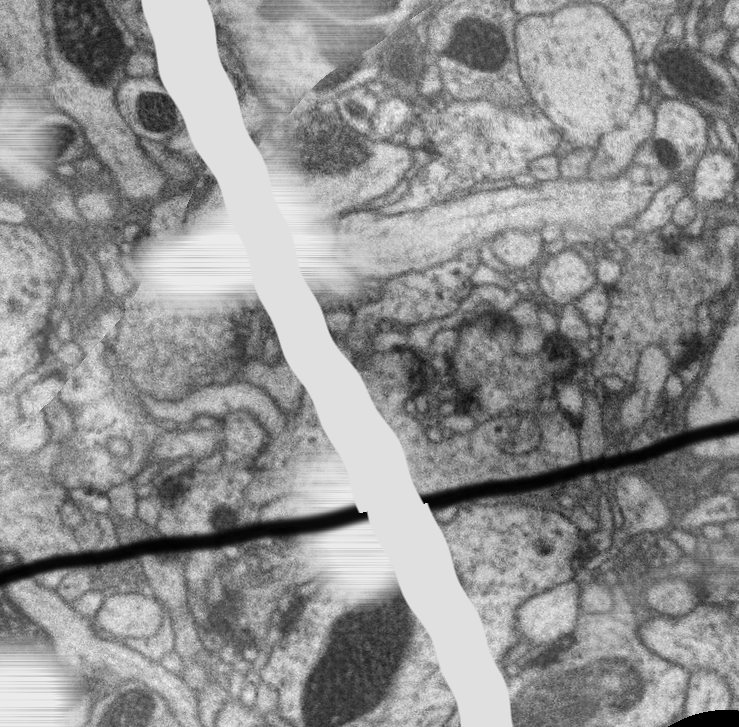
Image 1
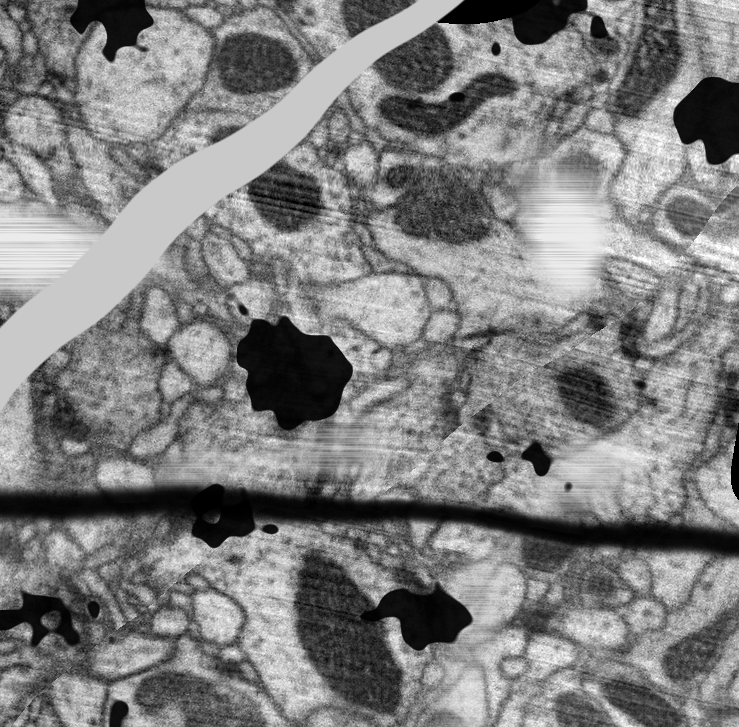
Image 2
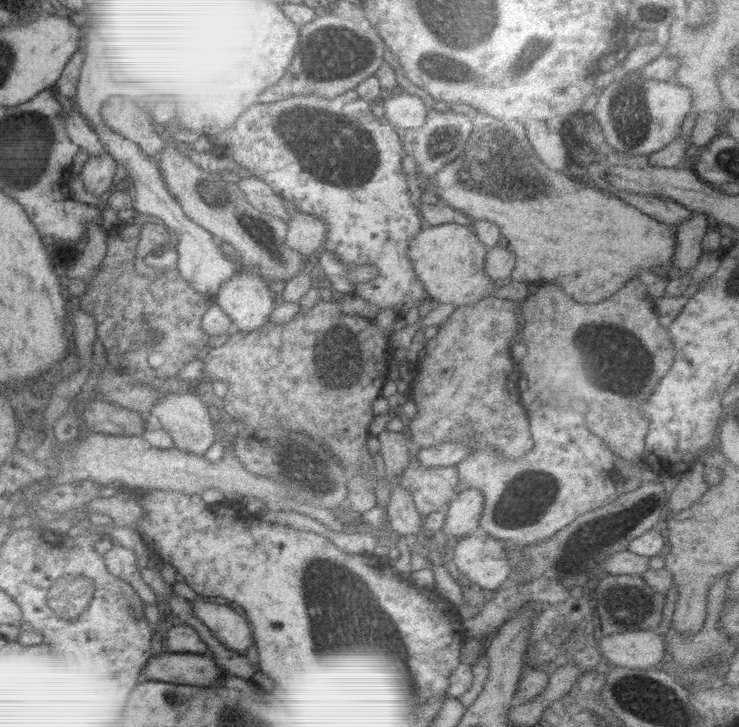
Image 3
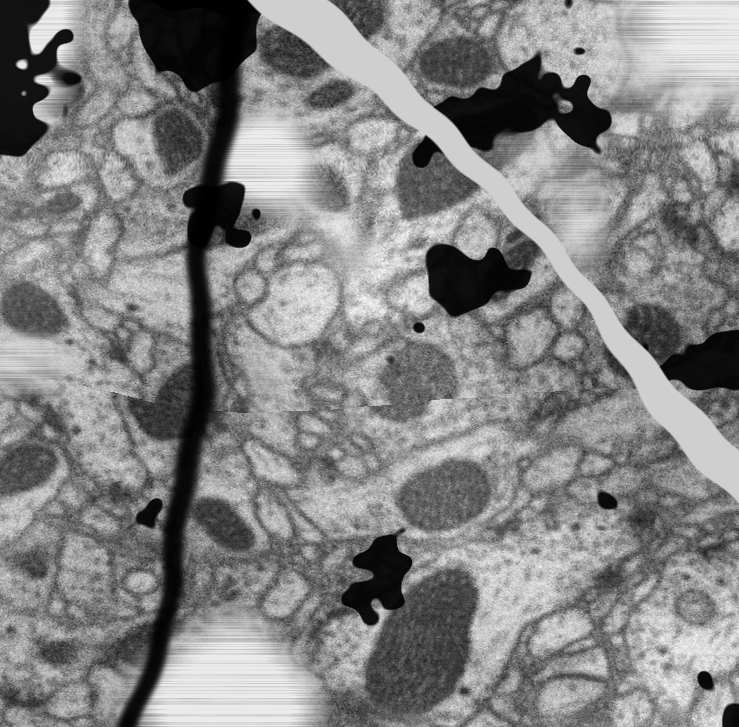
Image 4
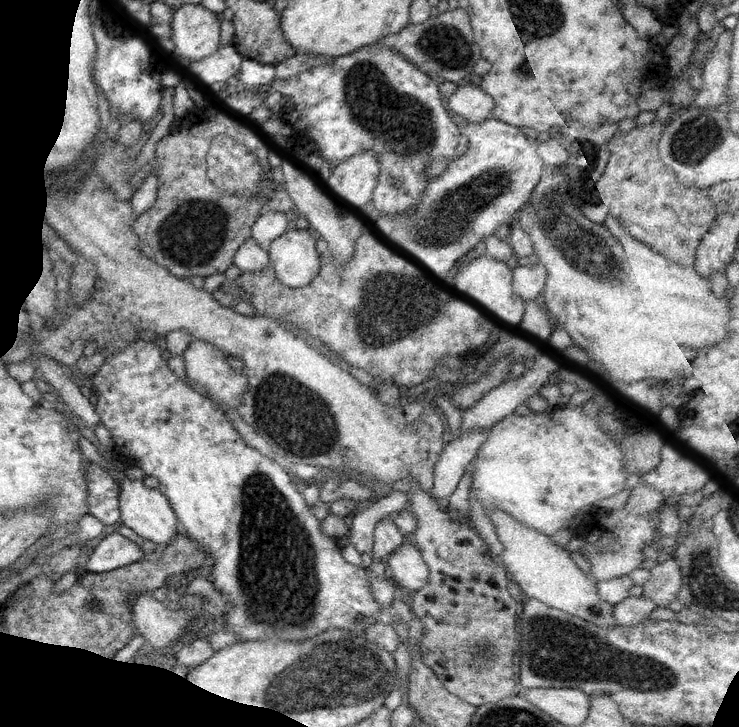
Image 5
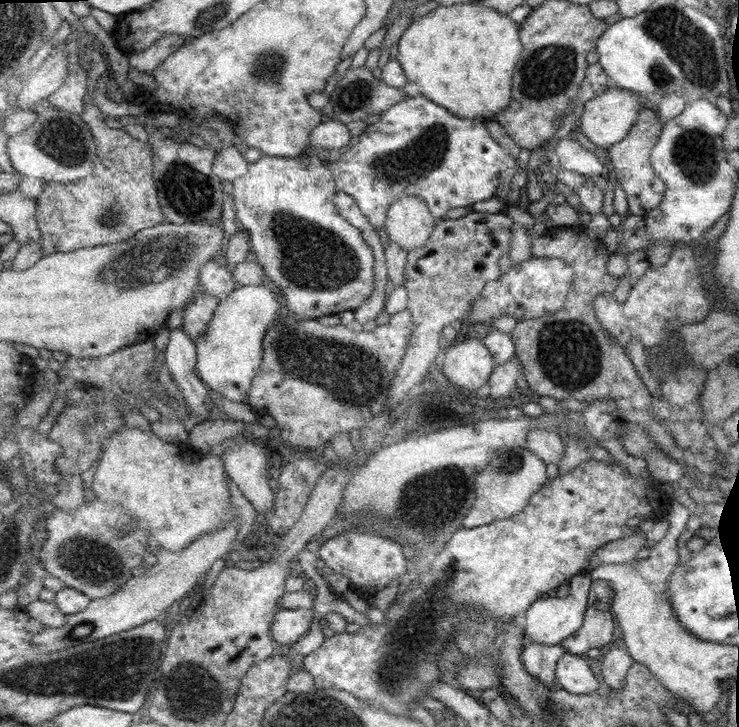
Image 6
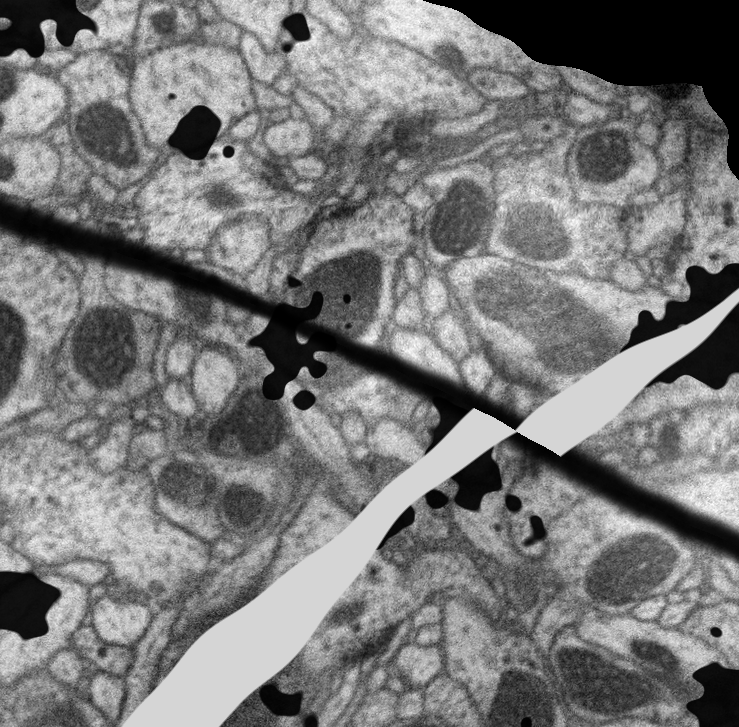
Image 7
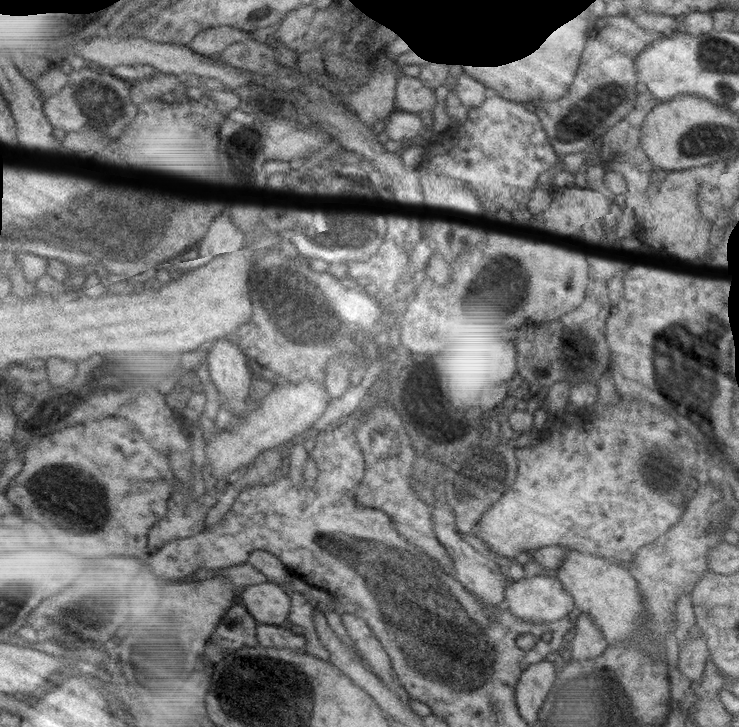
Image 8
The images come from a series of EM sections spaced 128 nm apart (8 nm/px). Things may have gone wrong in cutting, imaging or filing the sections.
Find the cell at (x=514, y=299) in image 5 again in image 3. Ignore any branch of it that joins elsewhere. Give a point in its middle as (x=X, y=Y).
(x=449, y=260)

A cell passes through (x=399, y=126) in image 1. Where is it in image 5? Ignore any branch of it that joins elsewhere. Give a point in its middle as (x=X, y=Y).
(x=468, y=101)

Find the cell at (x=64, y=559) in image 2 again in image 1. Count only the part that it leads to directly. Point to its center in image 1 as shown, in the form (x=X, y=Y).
(x=721, y=508)

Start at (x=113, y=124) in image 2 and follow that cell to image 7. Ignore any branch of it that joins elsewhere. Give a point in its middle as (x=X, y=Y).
(x=188, y=96)

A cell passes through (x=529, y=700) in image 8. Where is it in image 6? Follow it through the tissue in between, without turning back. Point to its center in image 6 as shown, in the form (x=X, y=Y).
(x=574, y=676)

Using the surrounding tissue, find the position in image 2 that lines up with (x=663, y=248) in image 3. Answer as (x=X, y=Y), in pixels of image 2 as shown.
(x=618, y=306)

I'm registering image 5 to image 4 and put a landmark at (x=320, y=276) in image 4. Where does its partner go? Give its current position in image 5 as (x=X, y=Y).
(x=467, y=261)

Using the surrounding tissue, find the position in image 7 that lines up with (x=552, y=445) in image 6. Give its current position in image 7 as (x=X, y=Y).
(x=126, y=455)

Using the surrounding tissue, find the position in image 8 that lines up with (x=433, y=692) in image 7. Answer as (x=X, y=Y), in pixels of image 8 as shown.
(x=250, y=627)

